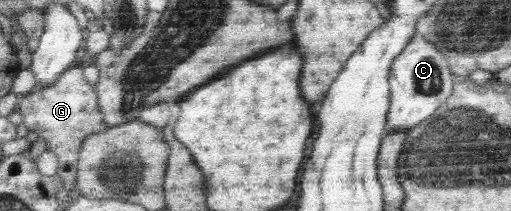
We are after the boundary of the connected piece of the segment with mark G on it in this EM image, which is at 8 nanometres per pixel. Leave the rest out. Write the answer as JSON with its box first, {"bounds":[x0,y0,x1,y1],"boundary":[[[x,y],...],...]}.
{"bounds":[17,66,109,188],"boundary":[[[73,66],[61,76],[61,80],[49,87],[36,87],[28,95],[20,97],[17,109],[23,114],[23,122],[30,131],[36,132],[47,143],[47,148],[60,157],[59,176],[62,178],[63,188],[77,188],[79,184],[79,163],[81,150],[87,138],[93,134],[106,132],[109,123],[105,121],[105,113],[101,109],[100,97],[96,86],[88,83],[84,76],[84,67]]]}

